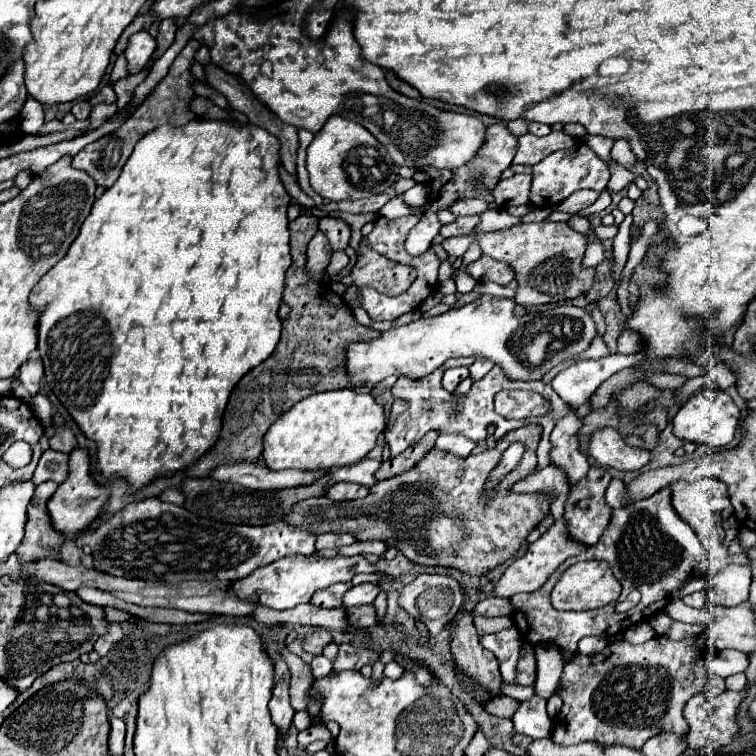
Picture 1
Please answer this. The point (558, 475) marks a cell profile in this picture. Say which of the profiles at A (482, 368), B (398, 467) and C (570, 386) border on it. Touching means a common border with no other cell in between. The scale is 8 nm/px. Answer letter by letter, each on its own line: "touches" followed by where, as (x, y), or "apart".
A: apart
B: apart
C: apart

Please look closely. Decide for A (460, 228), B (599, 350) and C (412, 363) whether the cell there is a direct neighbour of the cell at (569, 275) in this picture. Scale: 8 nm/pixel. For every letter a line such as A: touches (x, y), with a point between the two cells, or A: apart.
A: touches (460, 235)
B: apart
C: touches (549, 305)

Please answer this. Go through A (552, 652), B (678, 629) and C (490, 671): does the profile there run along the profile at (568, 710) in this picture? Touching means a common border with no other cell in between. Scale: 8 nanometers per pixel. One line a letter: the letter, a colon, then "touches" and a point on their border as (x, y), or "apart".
A: touches (560, 676)
B: touches (675, 639)
C: apart

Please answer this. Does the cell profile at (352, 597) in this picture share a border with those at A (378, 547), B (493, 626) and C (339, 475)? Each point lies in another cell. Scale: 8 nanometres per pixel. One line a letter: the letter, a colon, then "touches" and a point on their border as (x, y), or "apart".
A: apart
B: apart
C: apart

